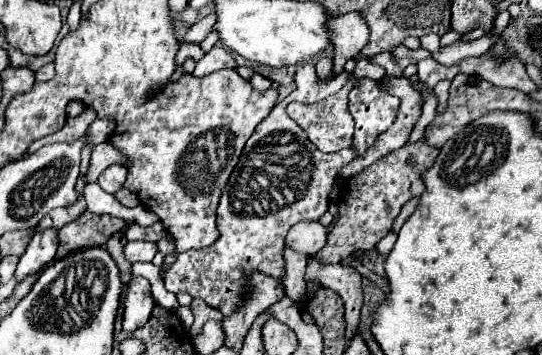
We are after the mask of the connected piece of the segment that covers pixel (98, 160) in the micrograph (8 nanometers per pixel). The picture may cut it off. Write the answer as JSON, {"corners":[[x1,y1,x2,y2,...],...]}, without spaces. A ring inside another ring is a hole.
{"corners":[[101,142,95,146,93,154,91,154,91,164,89,164,89,180,97,180,97,176,107,168,111,166,113,162,123,162,125,168,127,166,127,158,117,150,113,148,111,142]]}

